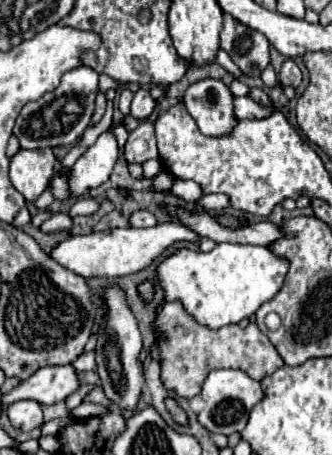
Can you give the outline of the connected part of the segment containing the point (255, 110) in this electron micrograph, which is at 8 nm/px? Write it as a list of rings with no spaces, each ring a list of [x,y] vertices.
[[[232,97],[234,101],[234,115],[236,119],[262,119],[266,115],[270,115],[270,111],[274,109],[268,109],[268,107],[262,107],[252,99],[252,97]]]

